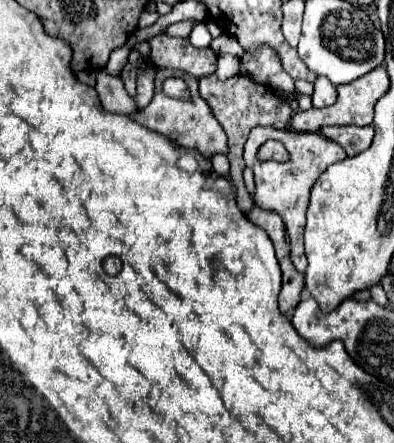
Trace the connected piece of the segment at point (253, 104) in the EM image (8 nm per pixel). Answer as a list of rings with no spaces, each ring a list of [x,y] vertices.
[[[207,75],[203,79],[199,79],[199,93],[201,97],[207,101],[207,105],[211,107],[215,119],[223,125],[225,133],[229,135],[229,161],[231,161],[231,181],[237,187],[237,203],[239,209],[243,213],[247,213],[253,207],[253,199],[247,193],[245,185],[243,185],[243,169],[245,169],[245,161],[243,161],[243,145],[247,141],[247,135],[253,127],[257,125],[269,125],[275,129],[287,129],[287,123],[291,119],[291,107],[285,99],[281,99],[279,95],[275,95],[271,91],[271,87],[263,87],[261,83],[251,81],[245,75],[235,75],[231,79],[217,79],[217,75]]]

